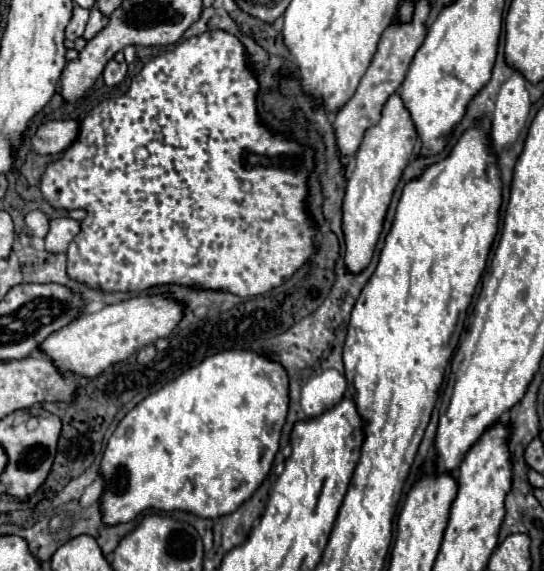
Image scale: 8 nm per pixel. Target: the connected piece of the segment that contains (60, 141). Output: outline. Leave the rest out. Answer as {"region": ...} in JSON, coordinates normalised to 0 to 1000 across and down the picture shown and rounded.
{"region":[[[83,212],[57,240],[57,261],[72,271],[108,271],[142,240],[142,212]]]}

